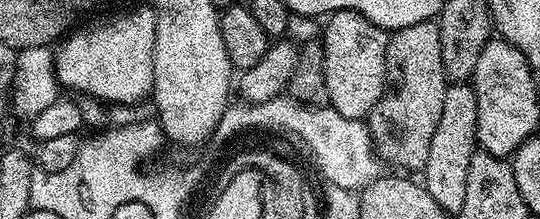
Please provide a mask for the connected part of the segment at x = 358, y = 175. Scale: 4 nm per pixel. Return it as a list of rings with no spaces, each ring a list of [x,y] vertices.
[[[280,95],[266,102],[246,103],[241,99],[234,100],[226,105],[215,133],[219,138],[228,133],[241,133],[244,129],[263,131],[267,125],[289,125],[289,129],[301,129],[301,138],[309,137],[309,145],[313,145],[317,153],[321,153],[321,149],[325,149],[329,157],[337,153],[339,187],[361,191],[382,176],[383,165],[373,147],[369,127],[364,120],[347,119],[347,115],[339,115],[339,111],[324,104],[305,105],[290,95]]]

